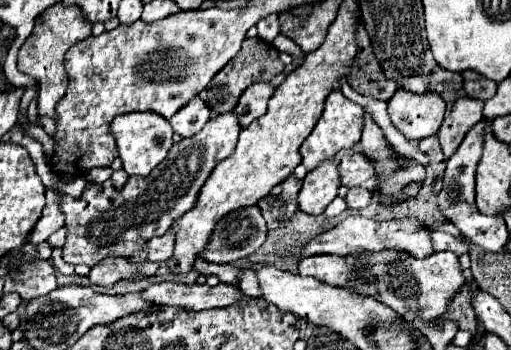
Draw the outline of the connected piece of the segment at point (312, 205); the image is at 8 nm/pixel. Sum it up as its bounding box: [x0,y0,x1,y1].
[298,157,340,215]

